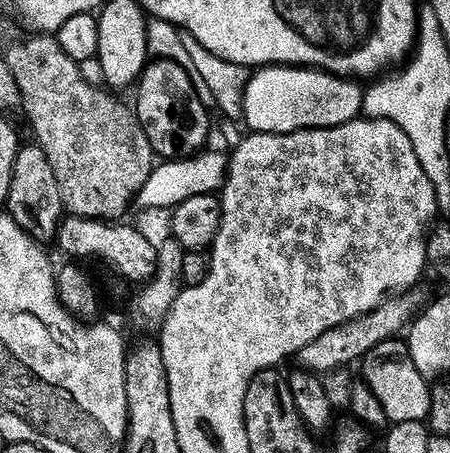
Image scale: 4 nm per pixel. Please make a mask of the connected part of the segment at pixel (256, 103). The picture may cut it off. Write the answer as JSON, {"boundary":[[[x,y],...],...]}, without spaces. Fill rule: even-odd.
{"boundary":[[[272,64],[256,69],[250,75],[243,89],[242,121],[247,121],[248,131],[260,134],[284,134],[294,130],[311,130],[315,126],[336,126],[360,117],[363,109],[364,87],[358,81],[344,78],[342,74],[328,74],[310,66],[284,66]]]}

